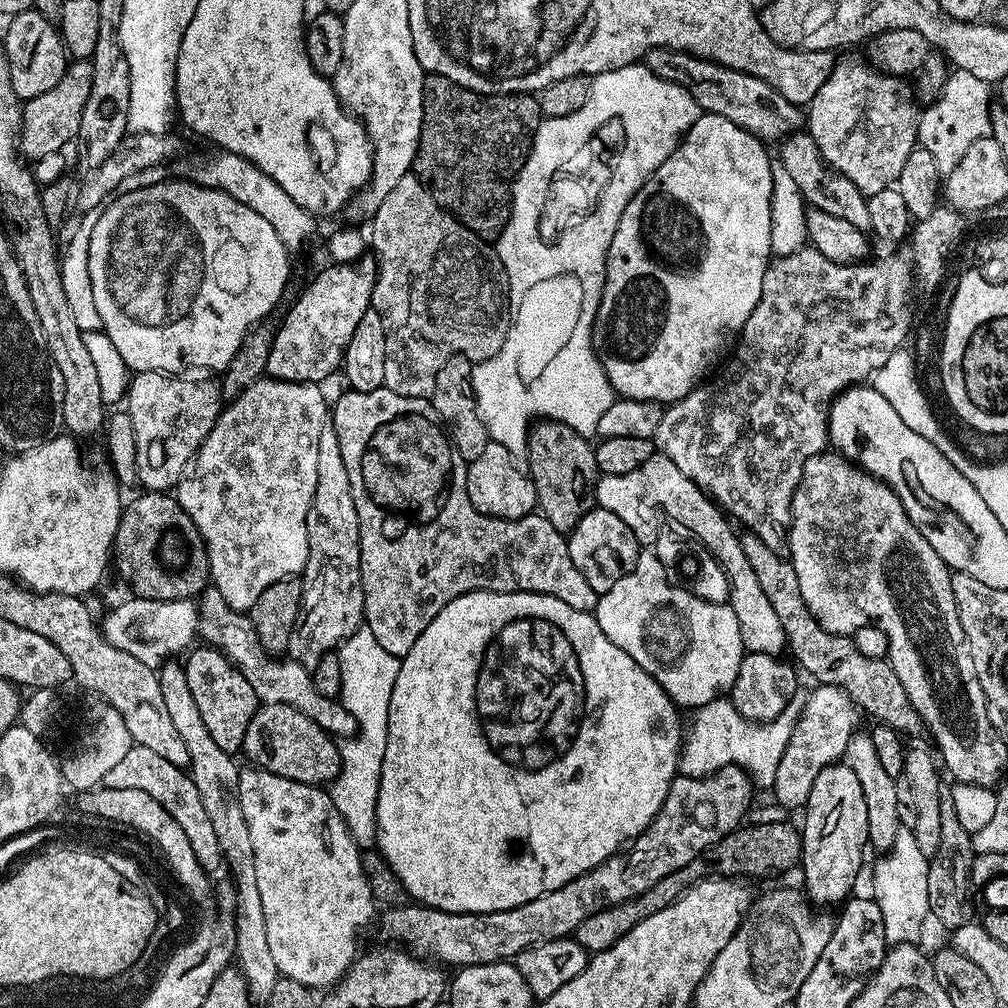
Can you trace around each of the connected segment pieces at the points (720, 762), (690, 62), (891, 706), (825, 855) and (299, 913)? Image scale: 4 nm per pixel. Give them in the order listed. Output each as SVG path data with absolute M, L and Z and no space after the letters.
M796 691L786 710L782 710L776 720L767 722L753 722L742 718L742 714L728 698L703 704L691 713L692 725L689 728L687 725L680 750L679 775L710 776L719 768L737 764L753 781L771 781L778 770L778 762L782 762L782 754L790 742L790 734L798 722L800 712L804 709L805 699L803 691Z
M655 48L648 52L644 62L656 76L683 85L691 93L694 102L698 102L701 113L730 118L730 122L734 122L751 136L758 137L761 142L783 141L785 136L790 136L805 127L806 116L801 105L790 103L765 80L752 76L749 72L739 72L727 68L724 64L704 60L700 56L666 48Z
M754 534L741 535L740 542L750 562L750 570L754 570L758 586L762 586L762 594L770 598L770 606L774 606L774 614L778 614L778 622L782 622L787 651L792 651L791 659L801 669L804 667L813 676L816 684L829 684L842 689L856 703L861 713L869 712L873 716L873 721L888 724L895 732L901 734L921 731L920 715L908 701L906 686L898 682L898 674L894 674L887 659L875 660L866 657L858 650L851 635L839 636L827 632L809 614L806 602L802 598L802 590L798 590L798 574L794 574L791 559L770 550L770 546L766 546L766 542L762 542Z
M846 762L826 766L822 774L814 778L814 786L802 815L803 891L813 905L839 905L853 895L852 887L864 864L864 848L869 847L866 798L862 794L858 774L854 774Z
M248 766L240 774L238 802L242 806L242 818L246 818L246 830L250 830L250 846L254 846L254 874L258 878L258 895L262 898L262 914L266 914L266 942L270 942L270 954L274 957L277 973L281 977L304 984L310 990L317 990L316 988L328 990L343 978L344 972L358 957L356 943L360 940L360 931L371 922L377 908L372 899L370 886L363 874L360 861L361 849L348 833L346 822L338 814L331 795L323 787L294 782L290 778L282 778L278 774L267 772L264 768Z

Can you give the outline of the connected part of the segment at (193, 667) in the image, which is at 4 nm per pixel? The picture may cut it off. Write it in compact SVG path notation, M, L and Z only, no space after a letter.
M193 647L187 653L188 660L183 661L184 673L190 682L190 694L194 696L194 706L198 706L198 714L202 716L202 722L206 722L206 730L210 730L210 738L214 738L214 743L230 754L239 753L244 746L246 726L250 726L250 718L254 718L258 707L254 686L242 678L240 671L218 649L199 647Z

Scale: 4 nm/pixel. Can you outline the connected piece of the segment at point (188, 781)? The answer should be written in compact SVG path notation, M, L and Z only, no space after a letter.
M138 744L126 750L122 759L106 770L102 784L105 788L133 788L150 794L150 798L154 798L154 802L163 806L166 814L170 814L170 818L182 826L182 831L186 833L186 838L190 838L190 846L194 846L194 854L198 854L198 862L205 872L212 874L216 867L221 867L222 857L218 838L214 835L214 825L202 807L198 786L194 786L191 775L185 769L166 762L166 758L154 754L154 750L146 750L146 746Z

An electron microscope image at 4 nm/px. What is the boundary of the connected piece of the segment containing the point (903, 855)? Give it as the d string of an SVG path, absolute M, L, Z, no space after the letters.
M901 830L894 838L894 846L879 859L872 872L870 896L876 901L878 910L882 910L884 937L889 945L916 944L924 928L924 919L928 920L930 916L927 902L929 857L918 850L918 842L911 830Z

